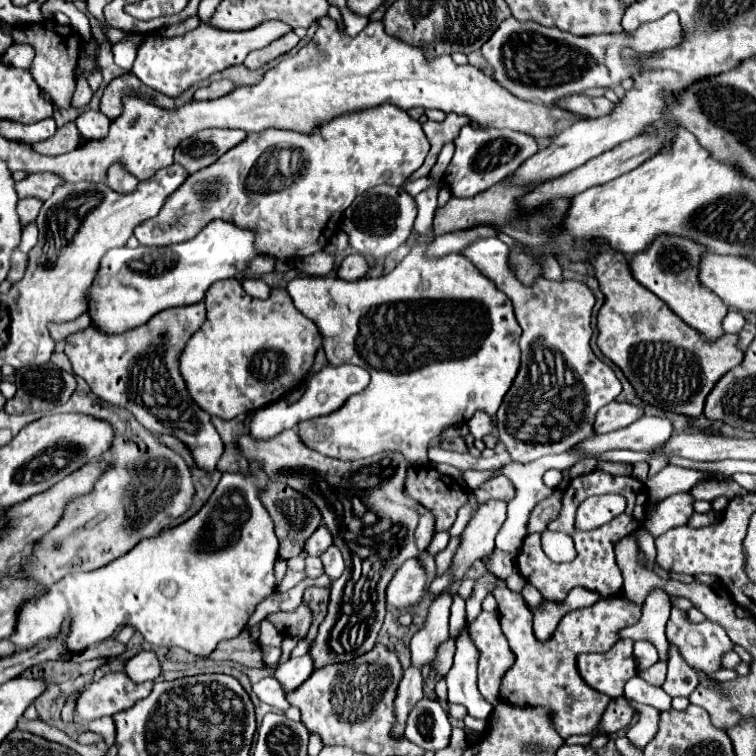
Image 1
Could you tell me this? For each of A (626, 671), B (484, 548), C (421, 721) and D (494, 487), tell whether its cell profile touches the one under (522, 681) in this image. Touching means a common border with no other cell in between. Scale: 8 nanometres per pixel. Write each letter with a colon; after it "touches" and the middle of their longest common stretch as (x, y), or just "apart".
A: touches (583, 678)
B: apart
C: apart
D: apart

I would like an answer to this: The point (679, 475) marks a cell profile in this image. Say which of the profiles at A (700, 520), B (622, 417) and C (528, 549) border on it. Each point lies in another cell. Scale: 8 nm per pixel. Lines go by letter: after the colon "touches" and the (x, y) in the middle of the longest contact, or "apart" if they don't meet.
A: apart
B: apart
C: touches (646, 490)

